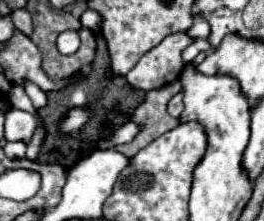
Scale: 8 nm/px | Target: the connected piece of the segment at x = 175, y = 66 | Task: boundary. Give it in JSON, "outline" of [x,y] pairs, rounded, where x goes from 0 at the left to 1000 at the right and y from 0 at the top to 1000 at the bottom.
{"outline":[[[705,145],[652,154],[621,172],[598,208],[553,235],[530,281],[485,326],[477,371],[508,407],[591,407],[629,380],[652,380],[682,353],[705,281],[689,271],[689,226],[727,199],[727,172]]]}

